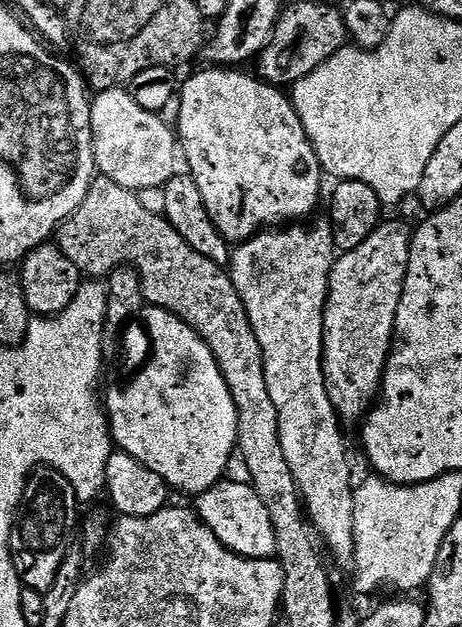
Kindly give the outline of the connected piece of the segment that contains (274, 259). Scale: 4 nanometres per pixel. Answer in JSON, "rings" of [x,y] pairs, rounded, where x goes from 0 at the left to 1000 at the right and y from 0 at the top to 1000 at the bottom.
{"rings":[[[639,356],[628,362],[565,370],[524,386],[500,405],[496,434],[500,450],[513,458],[513,470],[522,470],[522,483],[530,483],[539,515],[548,515],[556,547],[565,547],[574,573],[574,611],[582,611],[582,632],[600,648],[608,719],[617,719],[626,751],[634,751],[634,764],[643,764],[662,823],[690,850],[706,880],[725,887],[729,900],[758,903],[768,892],[768,780],[760,774],[760,735],[751,730],[751,710],[734,686],[738,673],[712,636],[699,590],[703,486],[729,399],[725,383],[716,380],[714,357],[673,359],[667,365],[656,362]]]}

